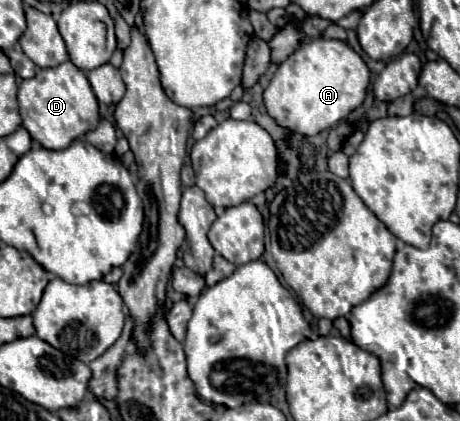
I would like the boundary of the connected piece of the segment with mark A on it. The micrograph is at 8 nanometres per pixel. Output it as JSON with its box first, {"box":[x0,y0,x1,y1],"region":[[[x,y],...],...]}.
{"box":[265,39,369,135],"region":[[[311,39],[293,55],[289,55],[275,71],[265,89],[267,113],[281,125],[303,135],[317,135],[323,129],[337,125],[357,109],[369,85],[369,67],[345,41]]]}

